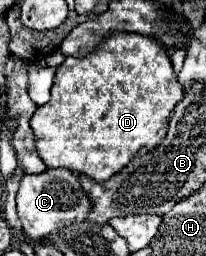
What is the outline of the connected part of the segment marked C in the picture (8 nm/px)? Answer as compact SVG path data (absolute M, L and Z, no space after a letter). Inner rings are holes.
M48 168L42 174L24 174L16 194L18 218L24 234L32 240L40 240L58 228L58 222L84 222L92 210L88 194L82 190L78 176L66 168Z

